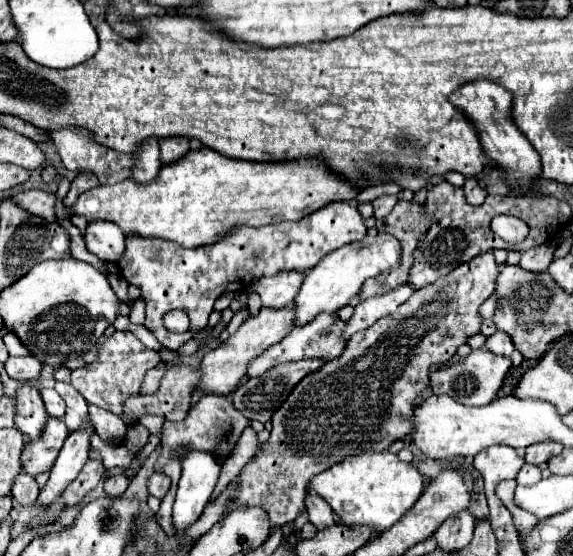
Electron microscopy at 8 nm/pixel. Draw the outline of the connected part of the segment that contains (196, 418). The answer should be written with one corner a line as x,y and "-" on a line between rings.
204,395
196,403
196,407
190,409
190,413
186,415
184,421
180,421
180,423
166,421
164,423
162,441
160,441
160,457
154,465
154,469
158,473
166,473
172,479
172,487
161,500
160,508
156,513
156,519
166,536
171,537
175,534
172,523
172,506
175,500
176,487
178,487
178,479
182,473
184,457
190,451
204,451
204,453
212,453
220,463
224,463
232,455
232,451
234,451
234,447
236,447
236,443
238,443
238,439
246,427
250,427
250,419
240,415
240,411
236,411
236,407
232,407
232,401
226,397
220,397
220,395

